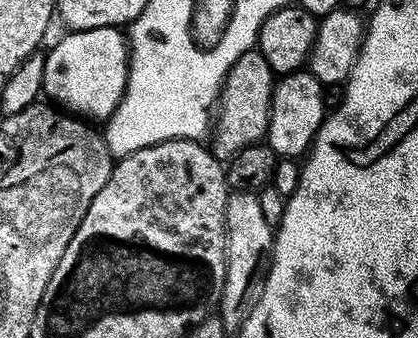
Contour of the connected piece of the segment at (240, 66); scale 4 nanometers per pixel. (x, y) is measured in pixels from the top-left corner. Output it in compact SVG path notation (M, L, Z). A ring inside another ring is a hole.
M254 48L243 52L229 70L221 86L219 105L215 110L215 121L211 126L211 149L222 164L228 163L243 148L258 145L269 133L269 117L273 103L275 75L271 64Z

